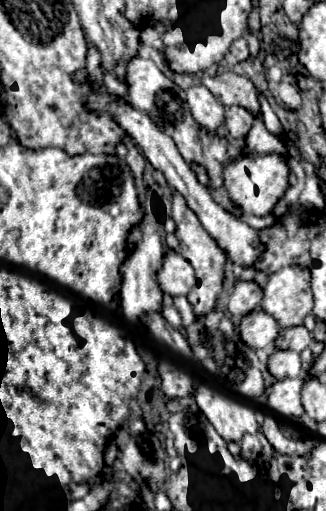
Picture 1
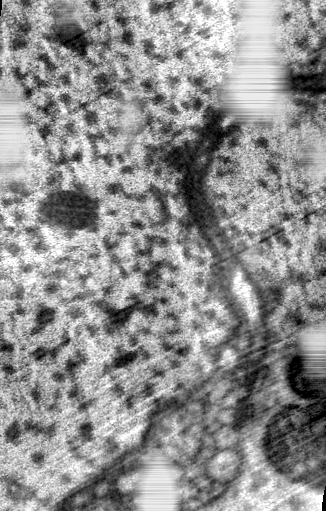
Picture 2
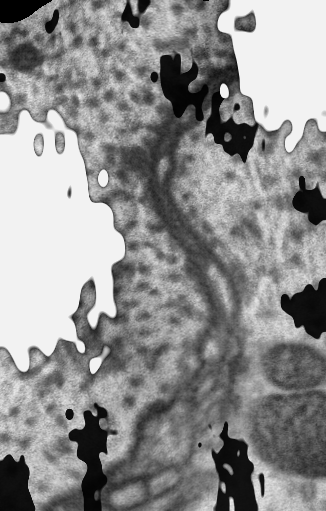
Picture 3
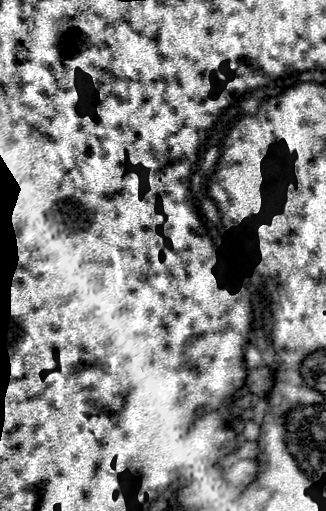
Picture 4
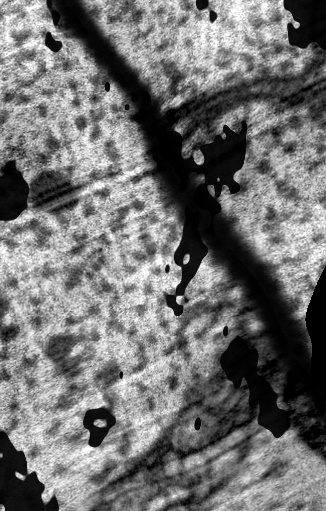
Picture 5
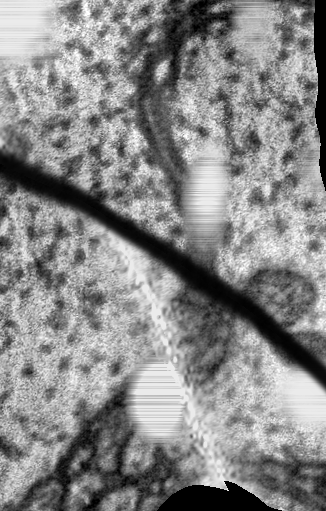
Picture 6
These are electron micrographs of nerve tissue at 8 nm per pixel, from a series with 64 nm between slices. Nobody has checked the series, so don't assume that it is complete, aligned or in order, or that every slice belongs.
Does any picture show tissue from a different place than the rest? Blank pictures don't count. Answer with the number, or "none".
1

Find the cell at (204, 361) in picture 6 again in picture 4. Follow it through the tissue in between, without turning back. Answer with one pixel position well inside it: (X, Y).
(244, 472)

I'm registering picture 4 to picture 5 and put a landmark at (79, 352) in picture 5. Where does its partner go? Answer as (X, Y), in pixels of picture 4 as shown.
(91, 382)

